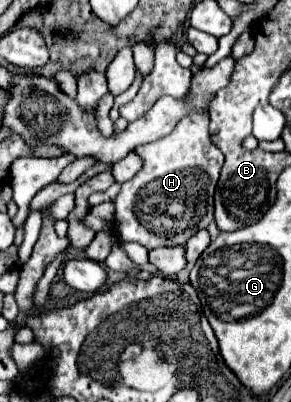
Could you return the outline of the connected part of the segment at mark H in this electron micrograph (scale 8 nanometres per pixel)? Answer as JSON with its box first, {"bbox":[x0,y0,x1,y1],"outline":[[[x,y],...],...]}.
{"bbox":[115,110,223,250],"outline":[[[191,110],[175,130],[157,142],[135,148],[135,154],[143,160],[143,168],[123,184],[117,200],[115,200],[115,234],[123,242],[139,242],[147,250],[157,246],[175,246],[185,244],[199,228],[207,228],[213,220],[213,194],[223,168],[223,152],[211,144],[209,132],[209,112],[207,110]]]}

